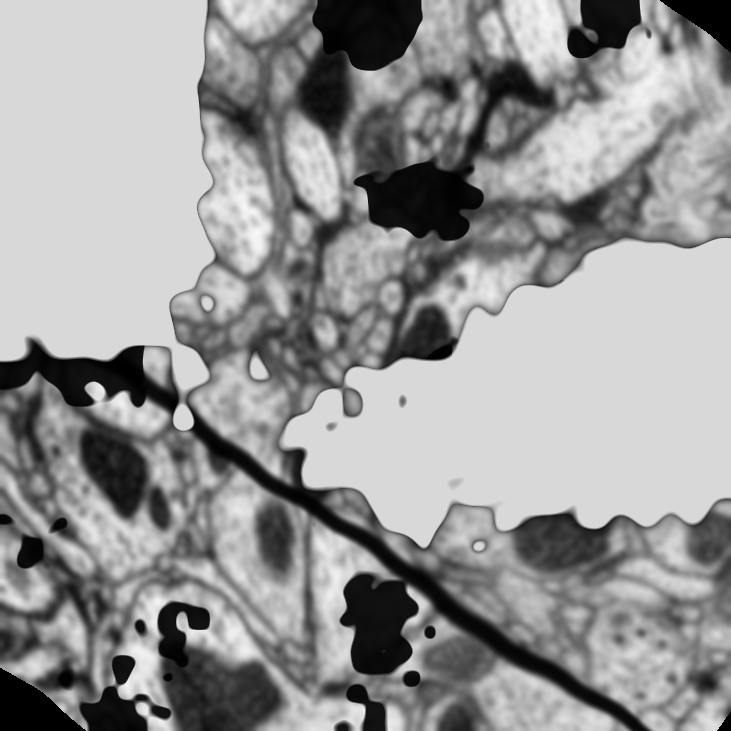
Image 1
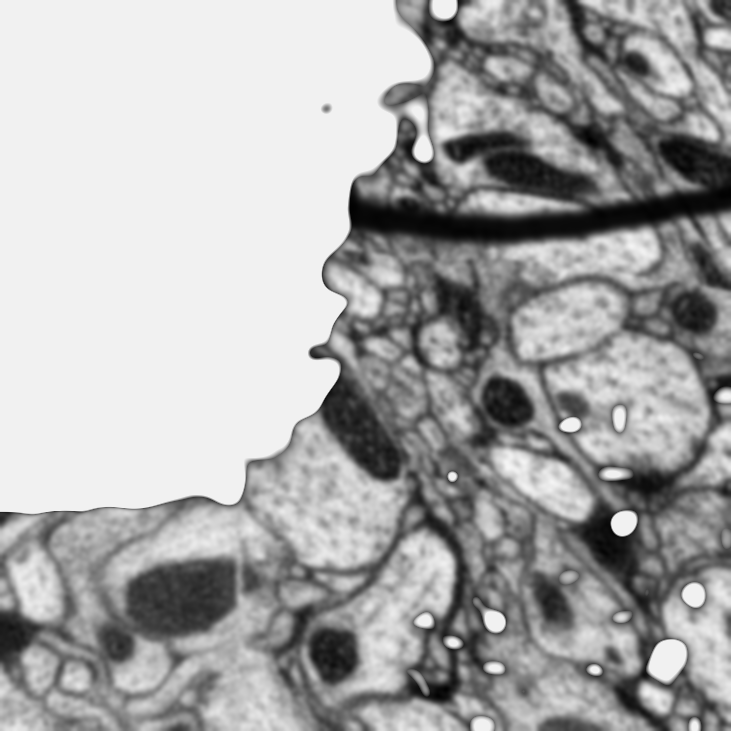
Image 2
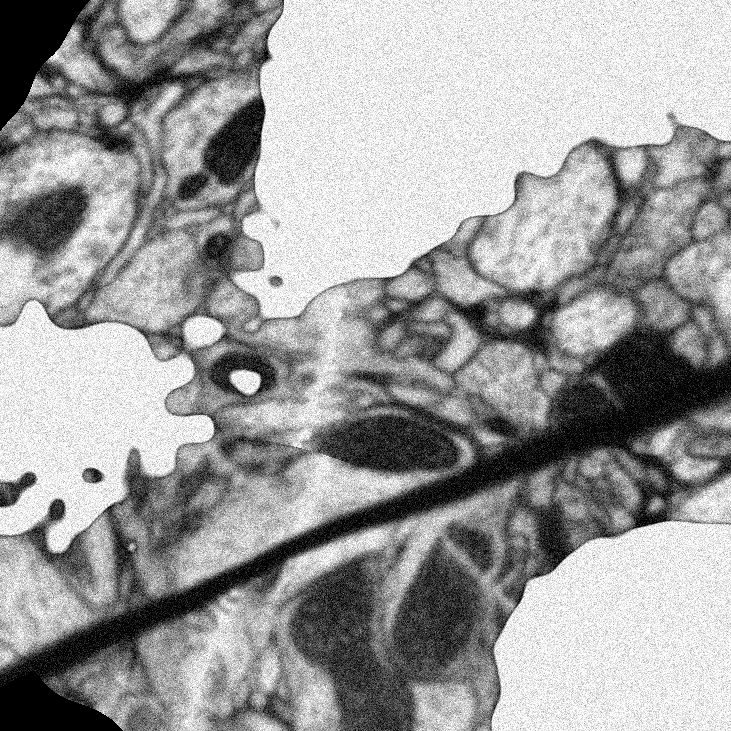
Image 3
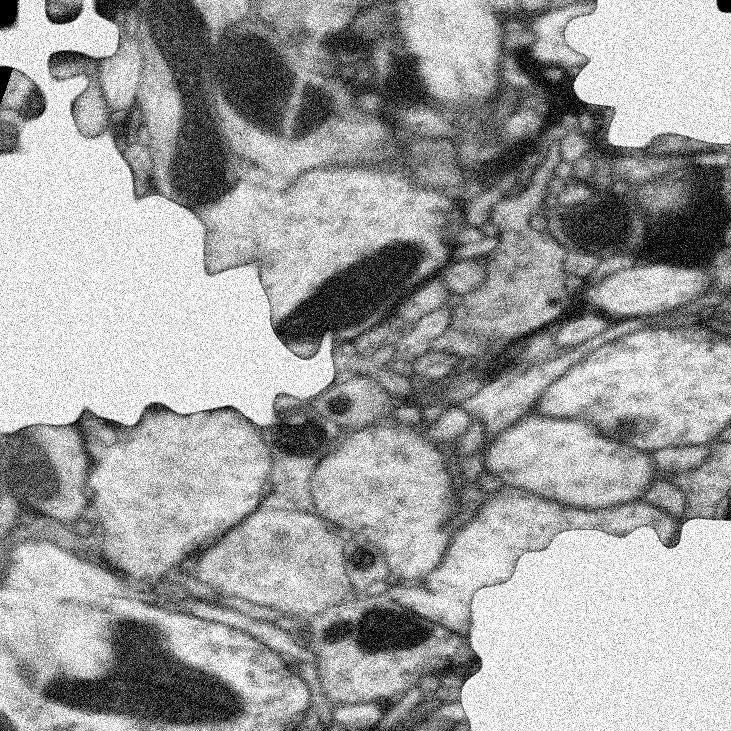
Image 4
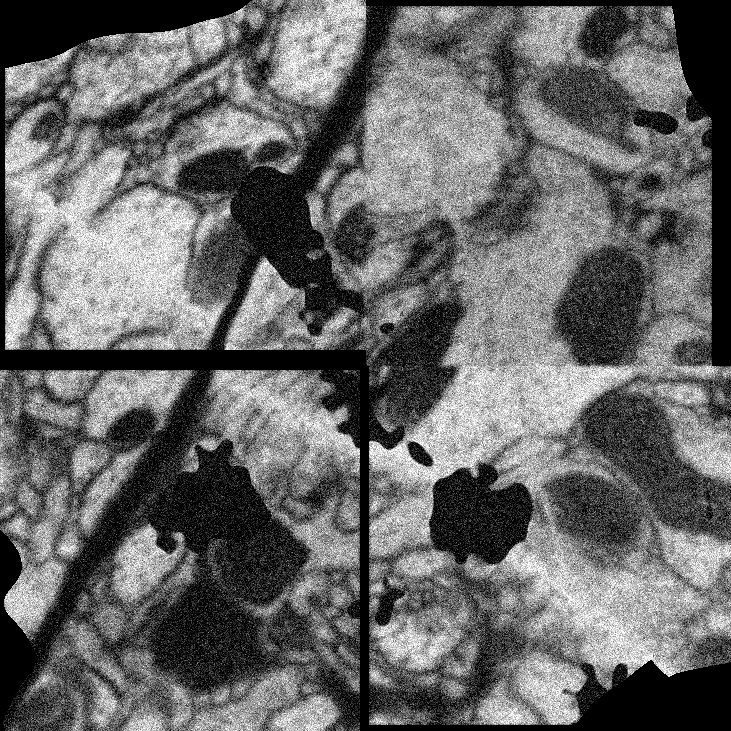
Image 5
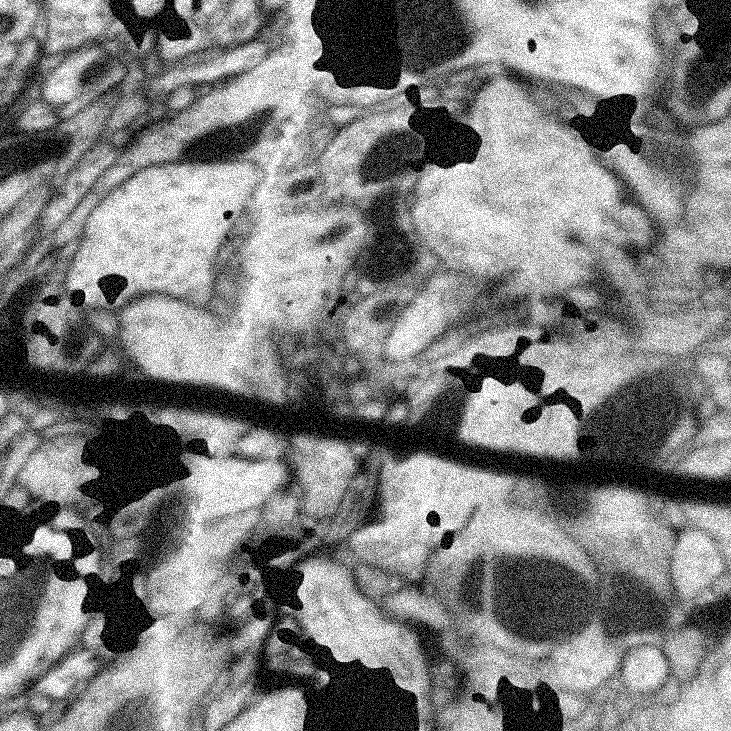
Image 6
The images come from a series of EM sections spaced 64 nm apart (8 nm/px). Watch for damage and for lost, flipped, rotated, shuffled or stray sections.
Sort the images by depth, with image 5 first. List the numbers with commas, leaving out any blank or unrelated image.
5, 3, 4, 1, 6, 2

